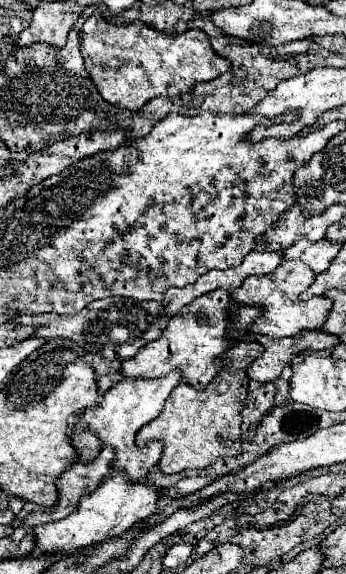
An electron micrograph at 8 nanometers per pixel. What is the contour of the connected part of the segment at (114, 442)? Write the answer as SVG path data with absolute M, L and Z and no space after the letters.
M172 370L170 374L166 374L158 380L156 378L124 378L122 382L114 384L102 396L100 404L92 410L90 418L80 420L76 428L88 426L88 430L92 430L104 444L114 446L116 448L114 468L124 470L132 482L138 482L138 480L146 478L146 474L150 472L152 466L158 464L164 446L158 440L150 440L146 446L140 448L140 446L136 446L136 434L144 424L148 424L162 412L166 398L174 390L174 386L178 386L178 382L180 382L180 370Z

